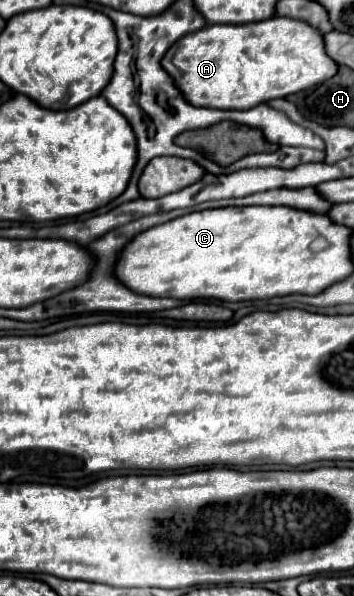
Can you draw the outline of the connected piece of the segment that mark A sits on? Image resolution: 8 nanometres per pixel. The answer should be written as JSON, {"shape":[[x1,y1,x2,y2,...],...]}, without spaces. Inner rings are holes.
{"shape":[[269,17,245,25,205,25,181,37,165,53,161,65,191,105,209,109,257,107,323,83,337,71,335,61,325,53,319,31,289,17]]}

